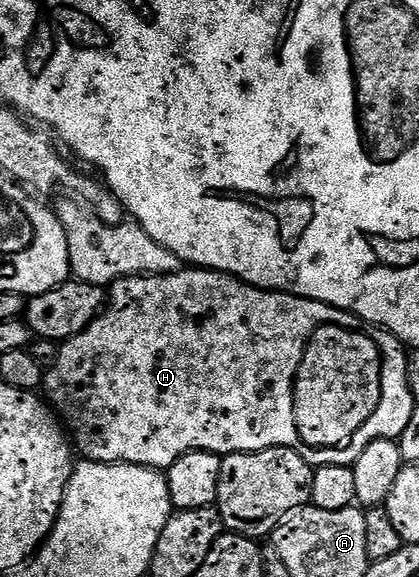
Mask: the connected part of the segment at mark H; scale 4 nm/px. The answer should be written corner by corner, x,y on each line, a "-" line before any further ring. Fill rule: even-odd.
189,266
184,270
127,276
123,280
114,280
107,292
107,307
104,311
81,333
64,341
60,345
61,353
58,354
57,361
50,368
48,365
43,376
44,395
63,421
64,427
71,433
76,451
80,455
82,452
86,461
107,465
141,465
145,468
167,470
188,452
212,452
224,458
232,452
258,452
270,448
271,442
267,438
265,428
259,428
259,416
249,416
249,410
251,406
257,406
263,400
263,384
271,384
263,382
265,376
283,376
283,372
299,370
301,355
305,352
305,345
312,332
319,327
319,320
309,316
301,324
299,317
288,312
288,308
302,307
300,296
293,296
289,292
275,292
268,288
256,288
227,272
215,272
198,266

